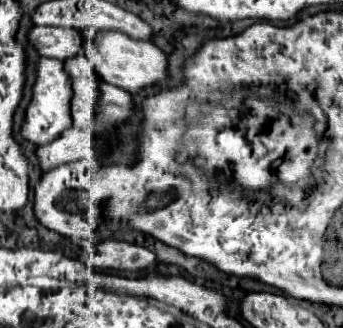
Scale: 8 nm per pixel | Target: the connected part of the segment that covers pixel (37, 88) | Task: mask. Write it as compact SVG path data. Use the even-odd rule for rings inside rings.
M41 57L37 67L37 81L33 85L33 99L27 107L25 125L23 125L23 137L35 145L47 145L55 141L65 129L73 125L71 117L71 99L73 99L73 87L71 79L65 71L65 65L61 59L49 59Z

